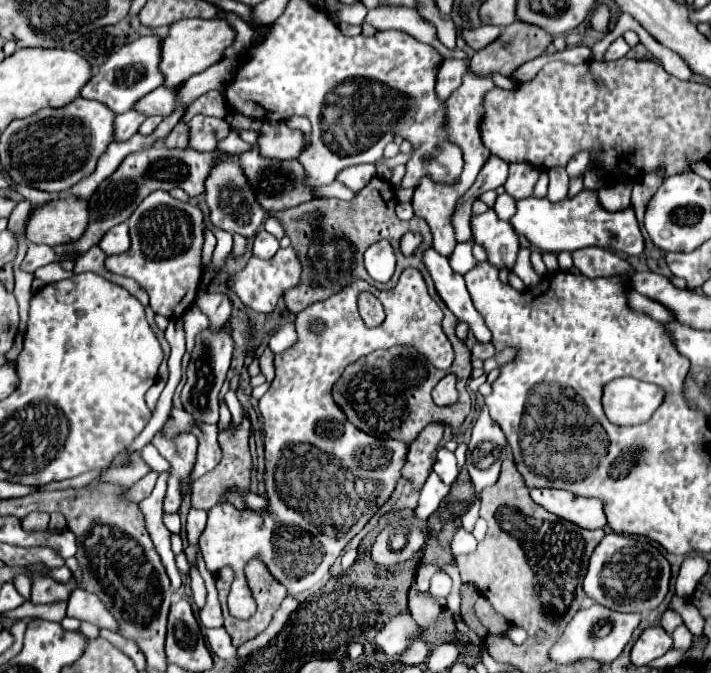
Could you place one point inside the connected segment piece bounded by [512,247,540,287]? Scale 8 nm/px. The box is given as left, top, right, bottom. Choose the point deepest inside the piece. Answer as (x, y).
(523, 269)

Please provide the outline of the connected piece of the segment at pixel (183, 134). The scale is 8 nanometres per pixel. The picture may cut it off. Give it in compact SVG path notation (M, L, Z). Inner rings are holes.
M180 121L176 125L176 129L170 131L170 135L164 139L164 145L168 149L186 149L188 145L188 125L184 121Z

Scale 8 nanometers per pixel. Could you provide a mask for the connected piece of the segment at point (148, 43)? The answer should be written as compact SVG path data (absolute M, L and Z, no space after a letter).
M144 35L118 49L104 65L100 65L80 95L84 99L94 99L108 105L116 115L130 111L136 101L140 101L140 97L164 83L164 73L160 71L160 41L162 37L158 35Z

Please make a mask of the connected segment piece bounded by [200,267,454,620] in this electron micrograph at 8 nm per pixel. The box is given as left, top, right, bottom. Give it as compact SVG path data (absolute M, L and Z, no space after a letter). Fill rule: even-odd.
M412 267L404 269L402 275L400 275L400 279L398 279L398 283L396 283L396 287L392 287L392 289L388 289L388 291L378 291L376 287L368 285L366 281L356 279L352 285L348 285L348 287L344 287L342 291L334 293L332 297L308 305L304 311L300 311L300 313L296 315L296 333L298 333L298 341L296 341L290 349L286 349L284 353L278 353L278 355L276 355L276 359L274 359L276 377L274 377L270 389L268 389L268 391L264 393L264 397L260 399L260 413L262 413L262 419L264 419L264 449L266 449L266 473L264 473L264 479L266 479L266 493L268 493L268 511L266 511L266 513L238 511L238 509L229 503L216 505L216 509L210 509L210 511L208 511L208 523L206 523L206 529L204 529L202 535L200 535L200 551L202 551L202 557L207 570L210 573L216 573L216 571L222 569L224 565L230 565L230 567L234 569L234 575L236 575L236 577L234 577L234 583L232 583L232 589L230 589L228 595L228 608L233 617L242 620L248 619L256 613L256 601L254 601L254 597L252 597L252 591L248 589L248 581L246 581L246 575L244 575L244 567L246 567L246 563L250 561L250 557L258 555L258 557L268 565L270 573L272 573L282 585L286 585L288 595L298 597L300 593L304 593L304 591L312 589L316 583L320 583L320 579L330 571L330 567L332 567L334 559L340 555L340 551L348 545L348 541L350 541L356 533L362 531L362 527L372 519L372 515L378 511L378 507L390 497L390 493L392 493L396 481L400 479L400 469L402 469L402 465L406 463L408 447L406 447L402 441L394 441L394 439L376 439L376 437L366 435L364 431L356 429L356 427L346 419L346 415L344 415L342 409L334 403L334 399L332 399L332 395L330 395L330 389L332 389L334 381L342 375L342 371L346 369L346 365L354 363L356 359L360 359L360 357L364 357L364 355L368 355L368 353L372 353L372 351L376 351L376 349L390 349L390 347L408 347L408 349L416 349L418 355L424 357L426 361L430 361L436 369L448 369L448 367L452 365L452 361L454 361L454 351L452 351L450 341L446 339L446 335L444 335L444 331L442 331L442 309L440 309L440 307L436 305L436 301L430 297L422 273L420 273L418 269L412 269ZM360 291L370 291L372 295L376 295L376 297L382 301L384 311L386 311L386 319L384 319L382 325L378 325L378 327L366 327L366 323L364 323L362 317L358 315L356 299L358 299L358 293L360 293ZM312 319L322 319L322 321L326 323L326 329L324 329L320 335L314 335L312 331L308 331L308 323L310 323Z

